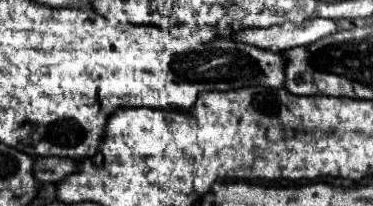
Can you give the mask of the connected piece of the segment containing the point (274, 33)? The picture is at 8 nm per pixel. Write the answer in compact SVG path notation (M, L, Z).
M314 18L312 22L300 22L300 24L284 22L280 26L270 28L246 28L240 34L236 34L236 38L264 50L284 52L288 48L318 42L320 38L326 38L328 34L336 32L340 32L340 26L334 20Z

